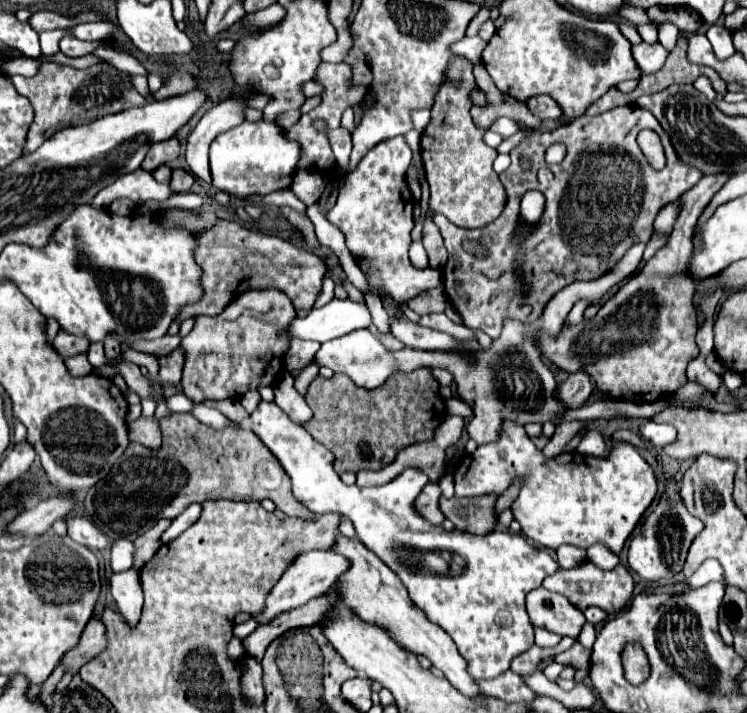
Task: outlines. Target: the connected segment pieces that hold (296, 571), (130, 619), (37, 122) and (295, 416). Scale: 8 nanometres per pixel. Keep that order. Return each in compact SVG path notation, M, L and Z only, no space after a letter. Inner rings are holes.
M313 551L313 553L303 553L289 569L287 573L281 577L281 581L273 587L273 591L269 593L269 599L265 603L265 611L261 615L257 615L255 619L259 623L271 621L273 617L277 617L277 613L283 613L285 609L295 609L305 605L305 601L313 599L313 597L321 597L321 593L327 593L337 579L351 567L349 559L345 559L343 555L335 553L335 551Z
M135 567L113 573L109 579L111 585L111 595L115 597L119 605L119 613L125 617L129 625L137 625L139 613L143 607L143 593L141 593L141 581L139 581L139 571Z
M44 62L35 77L25 79L15 75L11 77L11 81L15 89L31 101L35 111L33 123L27 131L27 143L25 143L23 155L37 151L45 141L45 133L57 133L65 127L87 125L97 117L119 113L119 111L147 103L145 97L135 91L135 87L131 85L125 73L119 73L115 67L103 65L103 63L93 65L87 71L79 71L79 69L55 62Z
M283 373L283 377L279 381L275 381L273 391L275 391L275 403L289 415L289 419L293 423L305 425L313 417L313 411L305 403L303 395L299 395L295 391L293 379L289 377L289 373Z

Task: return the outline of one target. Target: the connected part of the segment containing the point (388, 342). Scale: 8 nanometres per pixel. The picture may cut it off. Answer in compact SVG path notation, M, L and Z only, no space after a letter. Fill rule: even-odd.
M371 325L369 330L371 331L371 333L373 333L373 335L375 335L381 341L381 343L386 347L388 351L394 352L401 350L405 347L405 345L403 345L401 341L393 337L392 334L383 335L382 333L379 333L375 325Z

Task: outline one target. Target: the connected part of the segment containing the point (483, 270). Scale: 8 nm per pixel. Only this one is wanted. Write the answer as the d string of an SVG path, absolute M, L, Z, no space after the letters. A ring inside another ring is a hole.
M637 105L615 107L595 117L583 115L571 125L547 133L537 133L523 125L521 129L527 137L511 149L511 165L499 175L507 191L507 203L499 219L471 231L453 225L443 215L435 215L433 219L449 253L449 261L443 269L445 285L449 285L445 287L449 301L461 313L465 327L479 329L491 339L501 335L505 319L533 323L543 315L551 297L565 285L593 281L611 271L631 245L641 241L647 243L651 239L657 213L665 205L675 203L701 179L697 169L689 169L689 165L677 161L669 135L661 129L653 113ZM641 129L653 129L659 133L667 155L663 171L655 171L639 149L637 133ZM555 141L567 145L567 157L559 165L547 165L543 155ZM521 157L529 159L529 169L521 167ZM541 167L549 167L553 173L553 181L547 187L537 179ZM531 189L545 195L545 211L527 235L515 237L515 229L521 223L519 203L523 193ZM463 239L481 239L489 249L489 257L465 253L461 247Z

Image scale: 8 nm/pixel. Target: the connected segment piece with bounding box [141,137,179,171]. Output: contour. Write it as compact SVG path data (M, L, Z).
M173 137L169 141L161 141L161 143L153 145L153 149L149 149L141 167L145 167L147 171L153 171L163 163L175 161L177 157L179 157L179 141Z

